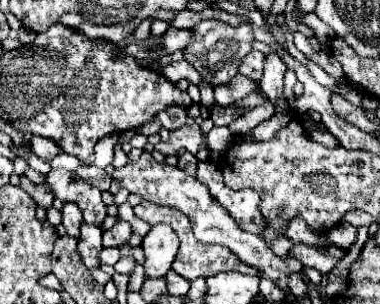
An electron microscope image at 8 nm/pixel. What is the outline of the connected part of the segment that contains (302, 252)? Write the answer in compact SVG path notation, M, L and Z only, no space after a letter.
M294 245L288 253L288 257L296 257L302 265L306 267L314 267L316 271L320 271L322 275L330 273L336 265L336 259L334 257L326 257L324 253L320 253L318 249L314 247L308 247L308 245Z

